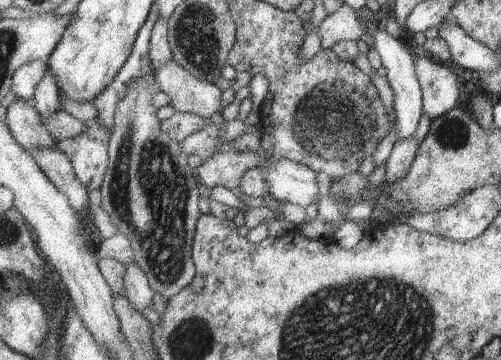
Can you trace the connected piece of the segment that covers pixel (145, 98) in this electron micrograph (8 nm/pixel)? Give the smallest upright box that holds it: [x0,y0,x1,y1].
[100,74,202,301]

